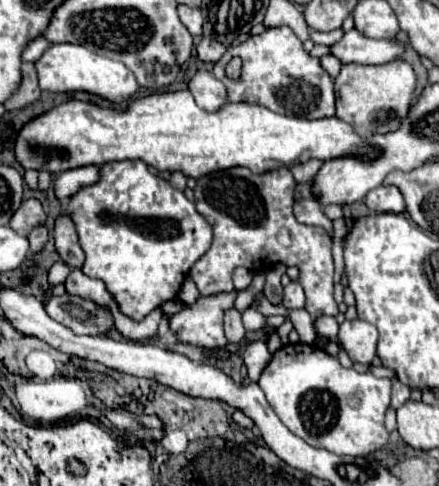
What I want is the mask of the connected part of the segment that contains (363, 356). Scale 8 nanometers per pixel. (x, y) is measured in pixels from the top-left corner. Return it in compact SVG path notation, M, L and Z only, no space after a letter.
M345 320L339 326L337 344L349 354L353 362L371 364L377 348L377 328L365 320Z

